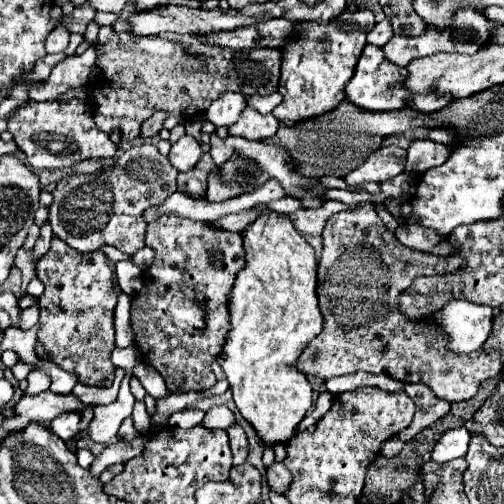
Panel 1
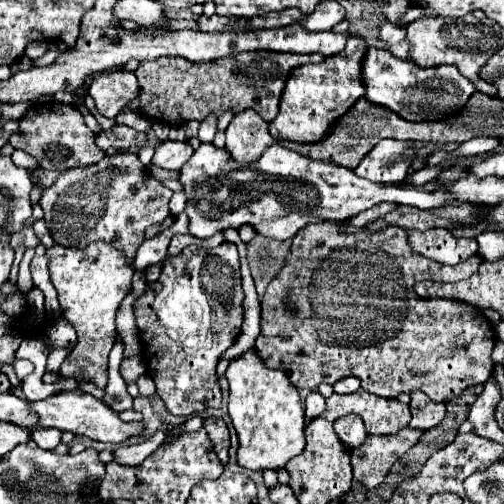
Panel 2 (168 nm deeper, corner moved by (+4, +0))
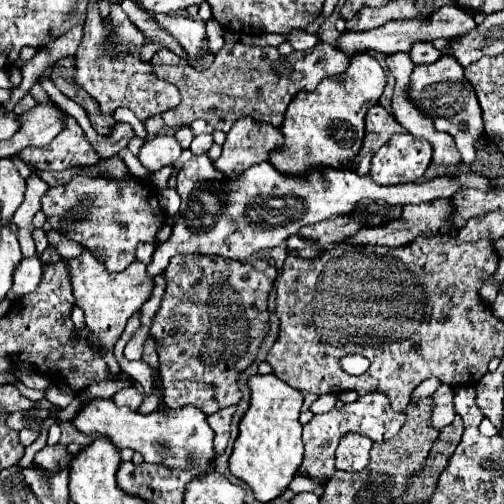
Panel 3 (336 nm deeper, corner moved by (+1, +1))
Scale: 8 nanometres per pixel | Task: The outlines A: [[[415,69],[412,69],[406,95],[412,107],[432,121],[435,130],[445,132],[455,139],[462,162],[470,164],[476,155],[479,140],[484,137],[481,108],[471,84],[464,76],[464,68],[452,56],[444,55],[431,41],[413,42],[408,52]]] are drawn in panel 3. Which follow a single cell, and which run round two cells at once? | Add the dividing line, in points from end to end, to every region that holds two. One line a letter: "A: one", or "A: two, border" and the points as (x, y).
A: two, border (443, 54), (430, 63), (419, 63), (416, 65)

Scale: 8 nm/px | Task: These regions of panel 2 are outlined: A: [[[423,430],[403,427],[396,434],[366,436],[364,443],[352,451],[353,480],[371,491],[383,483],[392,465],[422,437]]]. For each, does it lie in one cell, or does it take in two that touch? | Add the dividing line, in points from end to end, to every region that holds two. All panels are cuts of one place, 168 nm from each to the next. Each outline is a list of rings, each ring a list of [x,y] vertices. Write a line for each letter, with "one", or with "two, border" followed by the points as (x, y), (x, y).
A: one

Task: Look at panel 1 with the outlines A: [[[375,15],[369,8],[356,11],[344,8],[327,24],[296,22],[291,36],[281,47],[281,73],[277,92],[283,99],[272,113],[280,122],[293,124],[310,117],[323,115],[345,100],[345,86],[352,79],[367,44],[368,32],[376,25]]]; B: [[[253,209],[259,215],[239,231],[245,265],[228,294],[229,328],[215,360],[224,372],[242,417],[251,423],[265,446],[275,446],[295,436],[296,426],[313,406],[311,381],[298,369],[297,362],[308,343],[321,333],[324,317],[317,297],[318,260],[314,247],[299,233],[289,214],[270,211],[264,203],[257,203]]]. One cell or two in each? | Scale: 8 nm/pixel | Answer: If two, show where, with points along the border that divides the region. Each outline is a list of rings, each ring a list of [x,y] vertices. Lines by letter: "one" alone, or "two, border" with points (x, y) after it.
A: one
B: one

